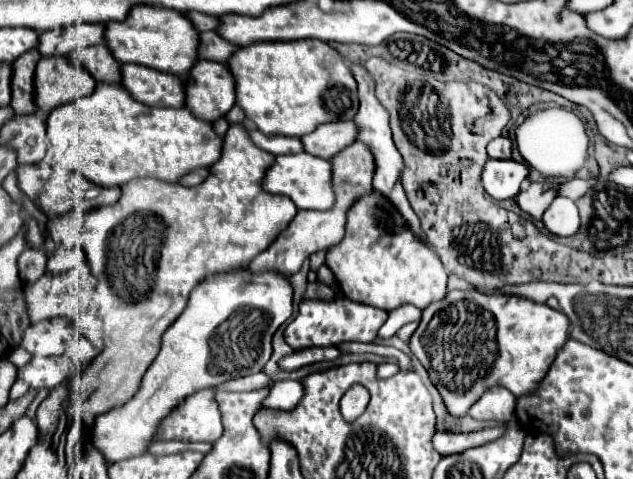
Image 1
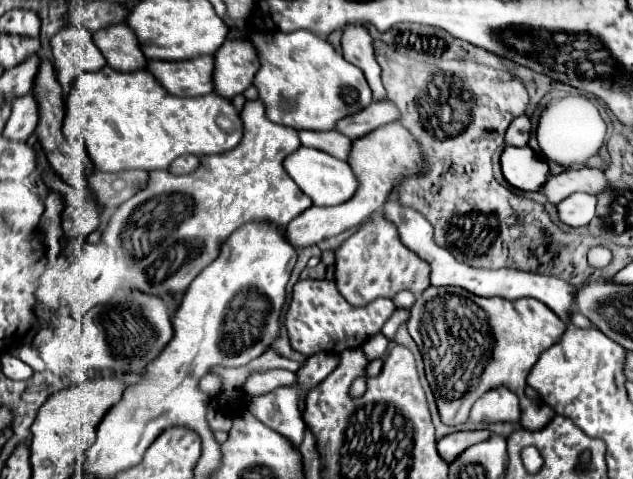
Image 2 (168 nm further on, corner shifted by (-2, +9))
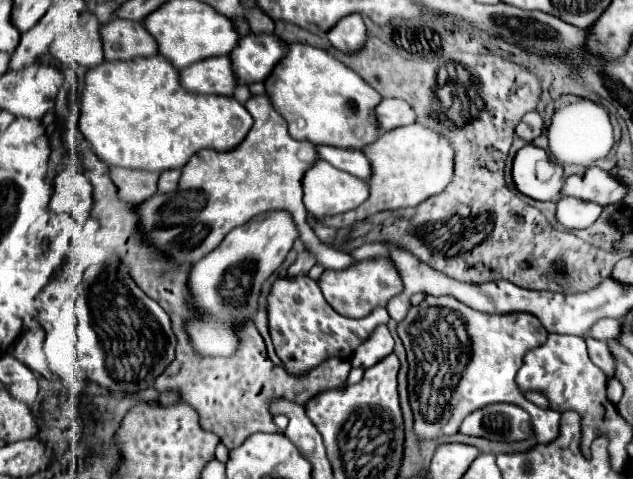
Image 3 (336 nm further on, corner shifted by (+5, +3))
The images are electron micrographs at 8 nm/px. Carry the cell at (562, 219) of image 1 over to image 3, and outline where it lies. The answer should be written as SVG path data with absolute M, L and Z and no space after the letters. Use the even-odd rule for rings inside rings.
M562 197L558 201L558 223L566 229L586 229L600 217L602 207L590 201L574 199L574 197Z

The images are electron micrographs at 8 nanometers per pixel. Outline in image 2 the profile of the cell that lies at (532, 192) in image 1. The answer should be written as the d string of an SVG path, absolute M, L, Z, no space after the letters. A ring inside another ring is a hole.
M581 167L581 169L569 169L561 175L551 175L549 181L543 187L543 193L551 203L559 203L571 193L585 191L585 193L603 193L609 187L609 179L605 171L593 169L593 167Z

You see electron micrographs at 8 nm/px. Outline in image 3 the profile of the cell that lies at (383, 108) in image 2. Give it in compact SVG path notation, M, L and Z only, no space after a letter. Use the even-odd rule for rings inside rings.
M384 99L376 107L376 121L382 131L410 125L414 123L412 107L408 107L408 103L404 103L402 99Z

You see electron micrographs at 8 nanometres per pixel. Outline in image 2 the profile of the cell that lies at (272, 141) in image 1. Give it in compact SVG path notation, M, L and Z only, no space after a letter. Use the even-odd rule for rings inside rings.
M299 131L301 145L325 151L337 159L347 161L351 151L351 139L337 131Z

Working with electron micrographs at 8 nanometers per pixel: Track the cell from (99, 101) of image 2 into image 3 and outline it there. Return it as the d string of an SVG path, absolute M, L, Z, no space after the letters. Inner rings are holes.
M162 55L132 59L132 63L104 61L88 69L84 77L84 87L80 93L80 131L98 159L102 159L106 165L156 173L164 169L182 169L184 163L200 149L234 149L246 137L250 127L250 113L234 97L186 93L178 83L178 69L174 69ZM232 119L238 121L236 127L232 125Z

